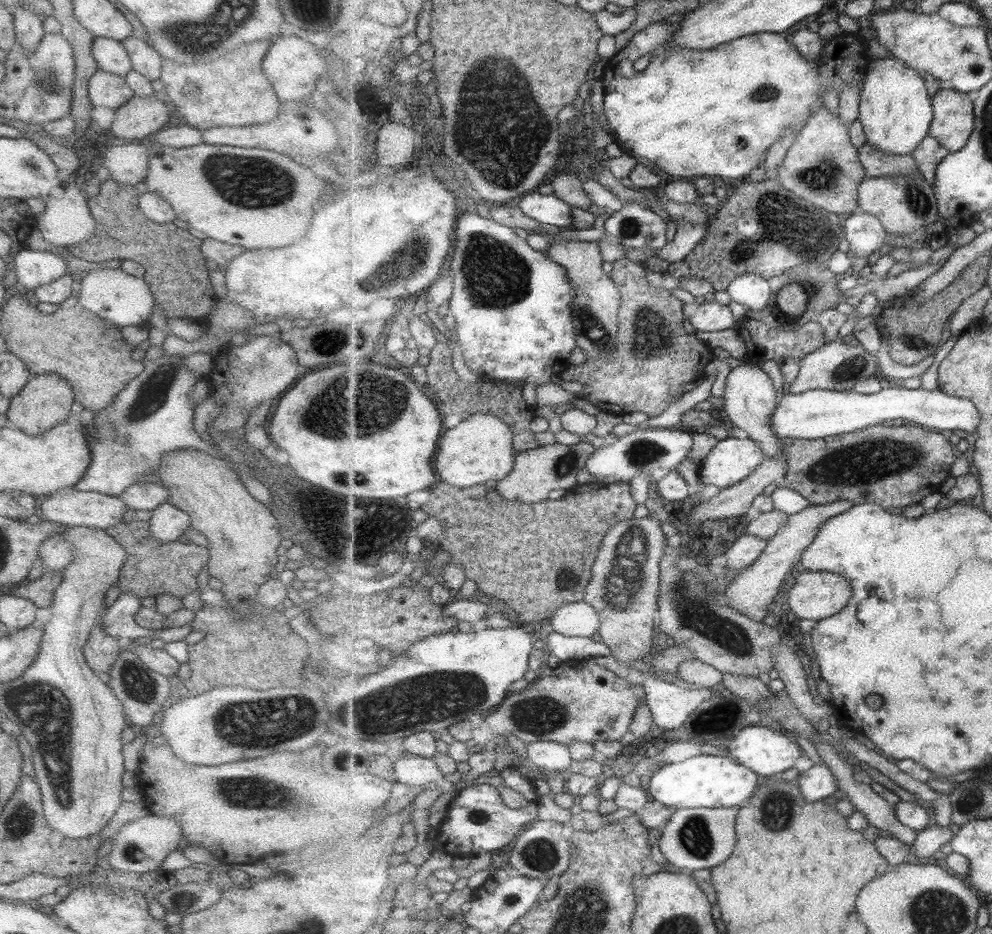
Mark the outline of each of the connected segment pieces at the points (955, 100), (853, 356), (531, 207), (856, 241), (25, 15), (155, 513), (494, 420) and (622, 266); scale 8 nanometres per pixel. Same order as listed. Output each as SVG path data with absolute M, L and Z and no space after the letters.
M943 89L933 100L935 122L931 136L951 153L961 152L968 146L972 134L975 134L975 102L972 102L970 94L954 89Z
M850 339L836 340L820 350L812 352L803 362L798 380L791 385L792 394L800 394L814 389L852 391L858 382L874 377L878 372L877 354L866 350L861 343Z
M536 190L522 197L519 204L528 216L541 224L556 225L560 229L575 226L574 207L555 193L544 195Z
M864 211L856 212L845 222L845 225L846 238L851 244L850 249L860 258L868 259L872 254L882 250L884 244L887 244L888 230L884 227L883 221L874 214L867 214Z
M26 6L16 8L12 14L14 17L16 43L24 48L26 54L32 54L38 48L42 36L46 34L44 28L42 28L42 20L40 20L40 16L36 12L32 12Z
M164 502L151 511L152 517L147 522L156 540L162 540L162 542L178 540L190 527L189 514L174 504Z
M476 413L454 430L446 430L445 434L442 452L436 456L436 469L440 470L444 482L462 488L476 485L488 487L514 472L519 453L515 447L515 434L510 424L499 416Z
M624 257L616 261L614 278L623 290L620 308L618 352L612 361L594 361L589 358L580 380L588 390L587 395L601 410L618 414L643 412L657 417L676 401L680 395L671 395L674 386L699 383L706 377L706 366L715 360L713 348L686 328L684 302L670 290L652 286L648 280L649 269L641 262Z

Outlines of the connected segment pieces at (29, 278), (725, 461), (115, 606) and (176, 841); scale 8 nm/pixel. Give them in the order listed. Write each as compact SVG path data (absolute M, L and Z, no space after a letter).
M20 249L13 260L21 292L29 294L36 287L48 284L69 273L62 255L52 252Z
M728 437L720 441L701 469L702 486L712 484L721 489L741 483L756 473L768 454L760 442L747 437Z
M120 594L100 620L106 633L122 642L143 640L142 627L135 622L140 606L142 606L142 599L134 594Z
M149 812L138 820L128 821L118 829L113 837L113 844L108 854L108 862L113 868L126 872L144 874L158 870L168 854L174 852L181 845L183 830L180 823L172 817L162 817L156 813Z

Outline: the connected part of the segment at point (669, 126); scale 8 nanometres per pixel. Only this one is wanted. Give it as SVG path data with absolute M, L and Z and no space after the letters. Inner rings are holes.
M664 21L656 22L652 26L648 26L646 30L642 30L635 37L630 46L617 52L617 54L608 62L603 75L603 81L606 88L606 113L614 131L616 133L617 144L621 147L624 153L634 155L643 162L649 163L658 168L661 172L671 174L673 180L679 178L692 178L692 176L720 176L723 180L736 180L738 178L746 177L752 174L758 164L762 162L762 158L766 156L766 152L794 128L794 131L801 132L807 123L811 122L816 110L822 104L822 97L833 88L840 96L845 91L857 87L864 89L866 82L871 72L872 57L868 54L868 42L858 33L850 32L849 34L843 33L841 36L834 38L832 41L827 42L821 56L815 61L810 61L800 54L800 52L788 42L786 36L780 34L758 33L740 38L732 42L720 44L718 48L712 50L694 50L694 48L682 49L678 44L672 42L674 33L682 27L681 23L671 23ZM654 51L654 58L650 62L651 66L645 71L638 73L635 65L641 56L646 53Z

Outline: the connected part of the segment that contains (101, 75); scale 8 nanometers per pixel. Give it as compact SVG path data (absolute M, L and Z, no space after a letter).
M98 70L89 81L89 100L94 107L104 106L114 110L129 102L135 92L127 86L124 77Z

